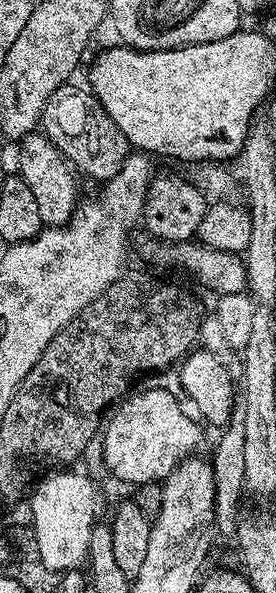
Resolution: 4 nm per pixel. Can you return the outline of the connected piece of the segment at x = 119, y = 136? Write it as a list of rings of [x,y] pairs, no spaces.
[[[74,81],[62,83],[60,89],[56,89],[52,97],[48,97],[40,127],[54,142],[56,149],[61,151],[79,172],[82,170],[92,179],[105,181],[120,173],[124,161],[132,153],[132,148],[124,133],[116,129],[116,121],[108,117],[93,91],[82,87],[77,87]]]

